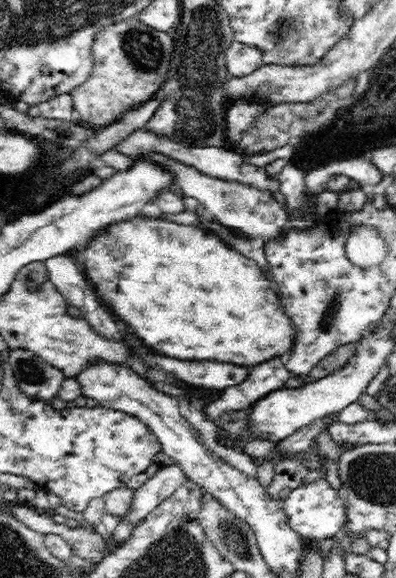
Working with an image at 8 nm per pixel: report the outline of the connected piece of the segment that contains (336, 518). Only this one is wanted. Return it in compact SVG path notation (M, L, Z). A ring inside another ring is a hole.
M323 477L309 485L293 489L289 497L282 500L282 508L287 514L289 525L307 542L311 539L336 537L347 521L346 500Z

